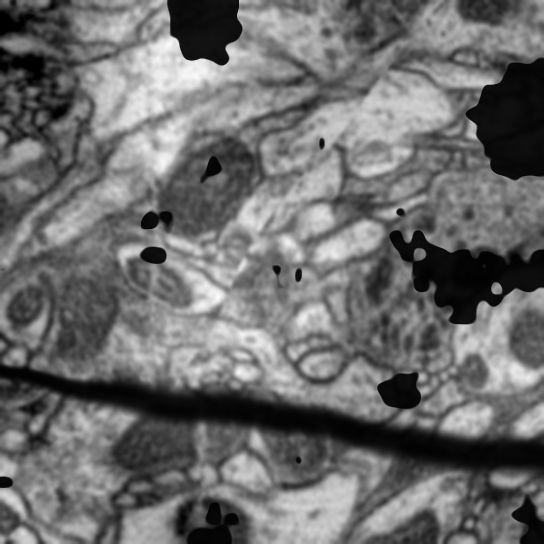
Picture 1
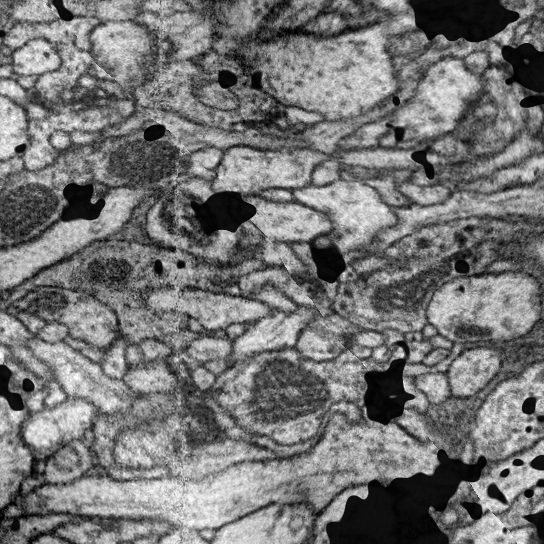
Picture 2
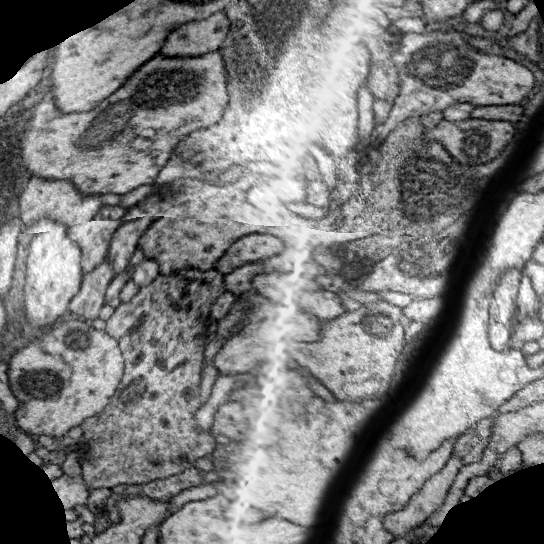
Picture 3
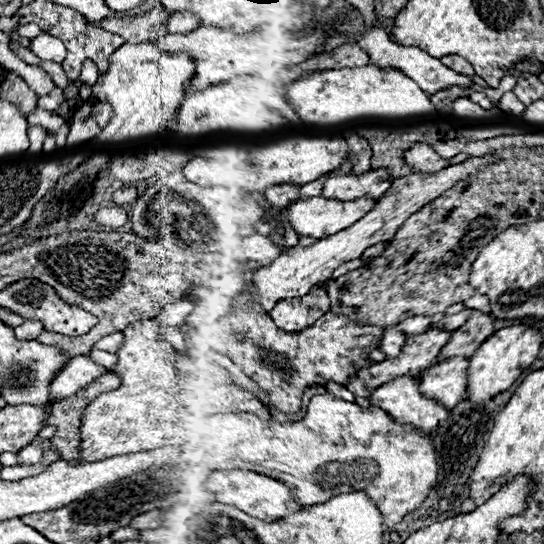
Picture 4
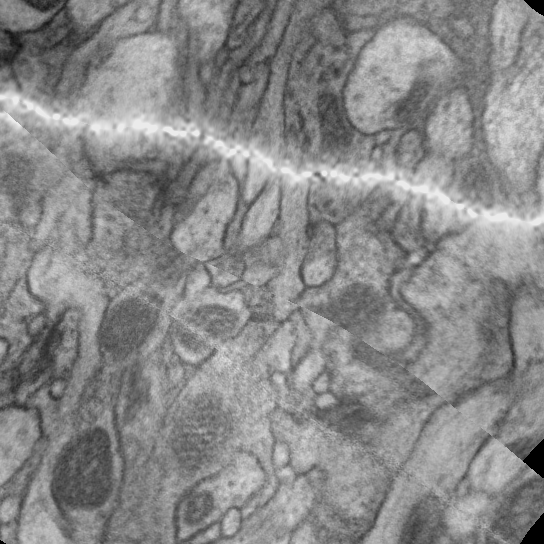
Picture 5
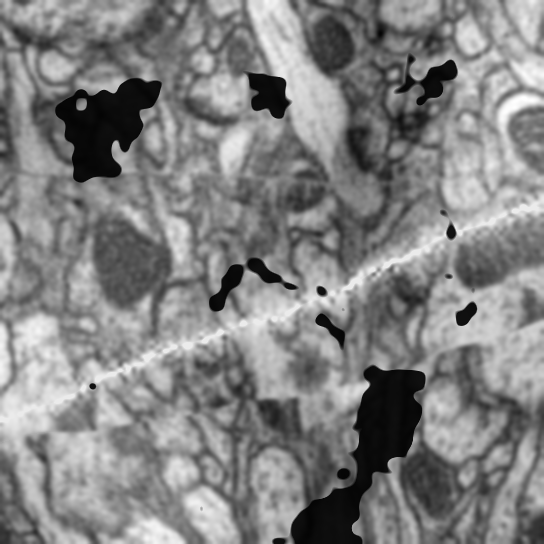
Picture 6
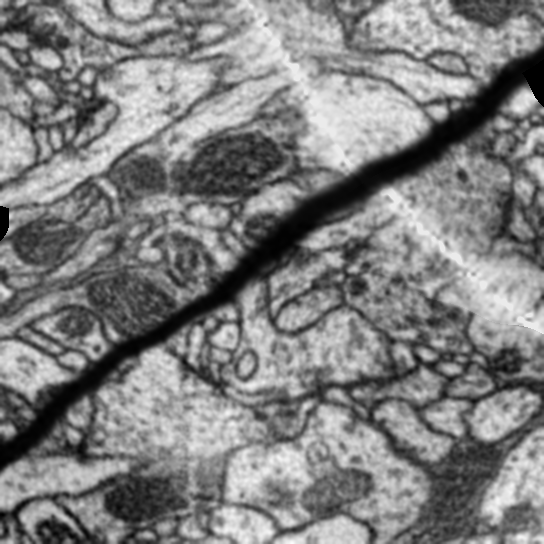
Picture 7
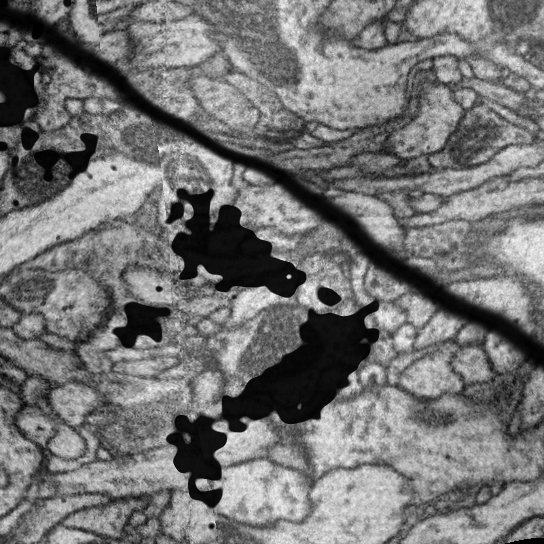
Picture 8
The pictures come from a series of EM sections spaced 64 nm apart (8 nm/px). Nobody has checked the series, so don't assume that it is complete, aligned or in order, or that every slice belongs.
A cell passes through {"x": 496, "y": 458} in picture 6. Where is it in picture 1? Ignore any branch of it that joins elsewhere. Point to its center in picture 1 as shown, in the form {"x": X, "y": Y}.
{"x": 469, "y": 57}

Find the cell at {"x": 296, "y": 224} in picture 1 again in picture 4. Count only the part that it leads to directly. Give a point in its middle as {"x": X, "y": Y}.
{"x": 374, "y": 182}

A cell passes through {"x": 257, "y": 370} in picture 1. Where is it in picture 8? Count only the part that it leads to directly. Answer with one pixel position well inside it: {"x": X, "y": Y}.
{"x": 204, "y": 307}

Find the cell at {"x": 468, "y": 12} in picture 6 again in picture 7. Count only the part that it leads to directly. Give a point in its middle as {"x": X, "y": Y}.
{"x": 44, "y": 56}

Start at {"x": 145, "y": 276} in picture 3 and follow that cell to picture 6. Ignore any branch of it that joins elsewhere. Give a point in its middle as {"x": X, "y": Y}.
{"x": 138, "y": 398}

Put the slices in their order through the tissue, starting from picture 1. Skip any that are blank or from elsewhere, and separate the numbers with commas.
1, 3, 7, 4, 5, 2, 8, 6

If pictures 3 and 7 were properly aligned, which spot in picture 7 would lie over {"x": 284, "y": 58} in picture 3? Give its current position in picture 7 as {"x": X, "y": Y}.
{"x": 170, "y": 459}

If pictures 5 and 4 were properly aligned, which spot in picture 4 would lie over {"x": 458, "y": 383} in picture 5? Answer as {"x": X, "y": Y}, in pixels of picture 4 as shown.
{"x": 281, "y": 466}

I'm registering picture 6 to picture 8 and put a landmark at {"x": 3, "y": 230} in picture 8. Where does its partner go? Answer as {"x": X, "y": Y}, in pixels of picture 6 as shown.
{"x": 284, "y": 14}

